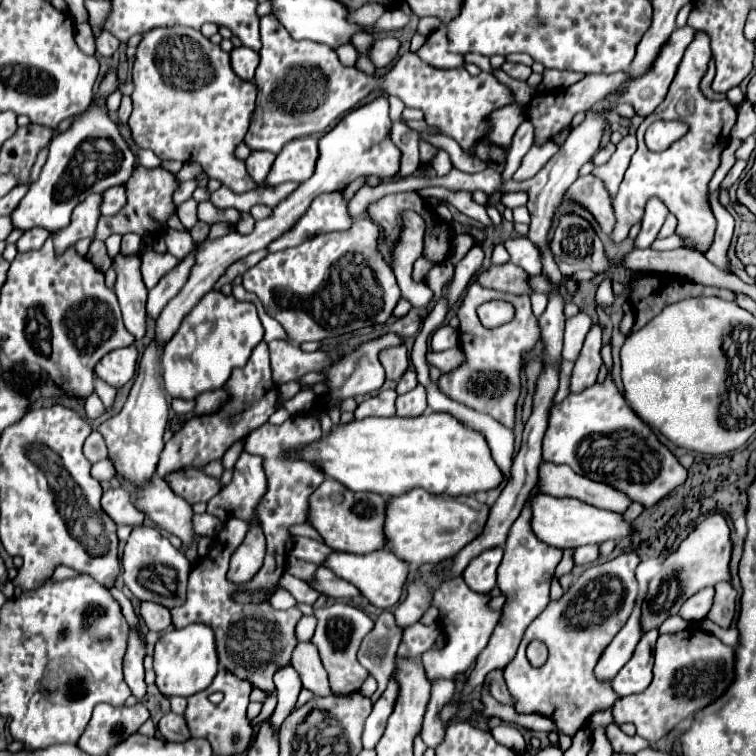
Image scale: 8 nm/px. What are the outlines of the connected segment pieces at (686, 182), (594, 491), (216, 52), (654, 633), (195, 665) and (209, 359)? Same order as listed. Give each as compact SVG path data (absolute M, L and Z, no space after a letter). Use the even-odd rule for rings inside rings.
M699 32L695 36L695 42L691 42L691 46L687 48L687 52L683 56L683 62L679 64L679 70L675 74L675 80L671 82L671 88L669 88L663 104L657 106L657 110L651 116L647 116L643 120L643 124L637 128L639 148L633 154L633 160L627 168L627 174L619 186L617 196L613 198L615 216L617 216L617 224L611 234L613 240L623 240L629 234L631 226L639 224L643 220L647 200L657 196L667 206L667 210L677 218L675 234L683 242L689 242L683 248L689 248L689 250L695 250L701 254L705 254L711 248L717 222L715 222L715 216L709 206L709 196L707 196L709 188L707 186L709 186L715 170L719 168L721 152L729 144L727 140L729 140L731 128L735 126L735 120L737 120L737 108L729 100L711 102L711 100L703 98L703 94L699 90L699 82L701 82L703 74L707 72L709 60L711 60L709 38L705 32ZM655 120L683 120L691 126L691 130L687 132L687 136L677 140L669 150L651 152L651 150L647 150L643 136L645 136L645 130L649 128L649 124Z
M541 462L537 488L543 494L551 494L551 496L561 496L561 498L575 496L581 502L617 514L623 514L631 504L631 500L625 494L619 494L615 488L583 478L575 474L569 466L557 466L551 462Z
M185 26L149 30L137 48L131 76L135 90L131 94L133 112L129 116L129 126L139 148L153 150L161 160L199 162L209 178L221 180L227 188L239 194L249 192L257 186L247 174L245 162L237 160L233 154L251 126L257 106L257 86L233 74L231 58L221 50L219 44L213 44L199 30Z
M657 628L643 634L643 638L641 638L639 646L635 648L635 654L631 656L631 660L613 678L613 690L619 696L643 692L649 686L651 668L653 668L653 648L655 648L657 636L659 636Z
M189 624L187 628L175 628L165 632L155 644L155 674L157 688L165 696L193 696L205 690L219 670L215 634L207 624Z
M217 290L207 292L187 314L167 348L163 348L163 384L169 396L193 400L197 394L221 388L235 366L243 366L253 348L263 340L263 326L251 302L237 302Z

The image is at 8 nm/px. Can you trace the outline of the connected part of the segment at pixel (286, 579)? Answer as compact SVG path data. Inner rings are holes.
M283 574L283 576L279 578L279 588L285 588L287 592L291 592L297 602L313 604L313 602L319 598L319 592L311 590L311 588L307 586L307 582L303 582L303 580L299 580L299 578L293 578L291 574Z

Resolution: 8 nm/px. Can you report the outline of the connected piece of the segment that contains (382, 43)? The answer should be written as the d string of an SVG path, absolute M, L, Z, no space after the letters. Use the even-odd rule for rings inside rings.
M387 36L387 38L375 40L373 46L369 48L367 56L369 56L369 60L375 64L375 68L381 70L383 66L387 66L387 64L393 62L393 58L397 56L397 50L399 50L399 40Z

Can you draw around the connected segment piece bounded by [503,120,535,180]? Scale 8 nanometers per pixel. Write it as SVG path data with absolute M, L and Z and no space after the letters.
M523 120L523 124L517 128L515 136L513 136L513 146L509 148L509 156L507 156L507 166L503 172L503 178L509 180L513 176L513 172L519 168L523 156L529 152L529 148L533 146L535 140L535 130L533 124L529 120Z

